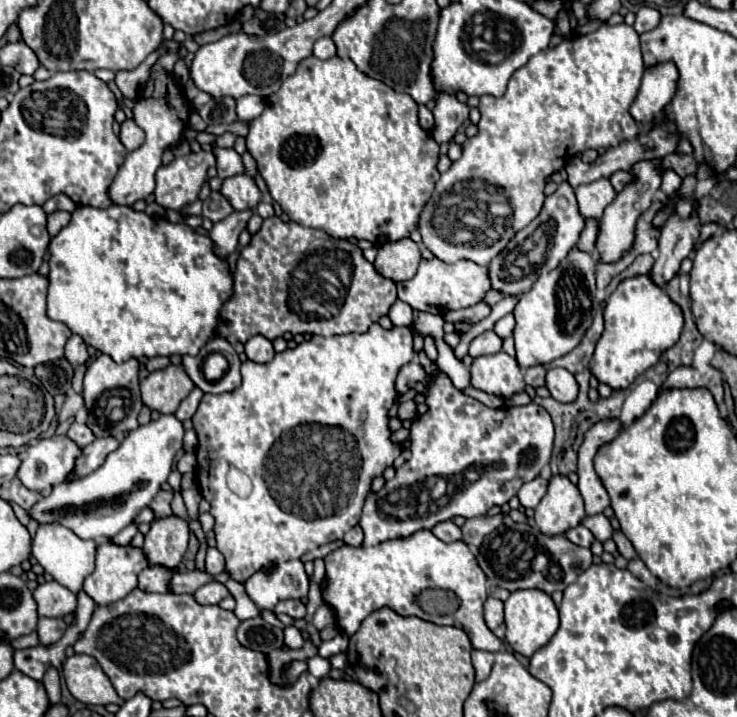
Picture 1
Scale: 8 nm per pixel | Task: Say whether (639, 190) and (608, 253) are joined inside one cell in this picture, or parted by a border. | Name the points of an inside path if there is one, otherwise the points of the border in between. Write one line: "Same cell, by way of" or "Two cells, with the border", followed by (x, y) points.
Same cell, by way of (617, 205)

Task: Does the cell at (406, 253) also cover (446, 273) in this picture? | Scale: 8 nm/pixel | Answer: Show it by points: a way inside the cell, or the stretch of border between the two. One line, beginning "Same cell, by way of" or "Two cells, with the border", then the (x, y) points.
Two cells, with the border (396, 283), (405, 280), (410, 280), (411, 278), (413, 278), (413, 276), (415, 276), (415, 274), (417, 273), (419, 264), (422, 262), (422, 260)

